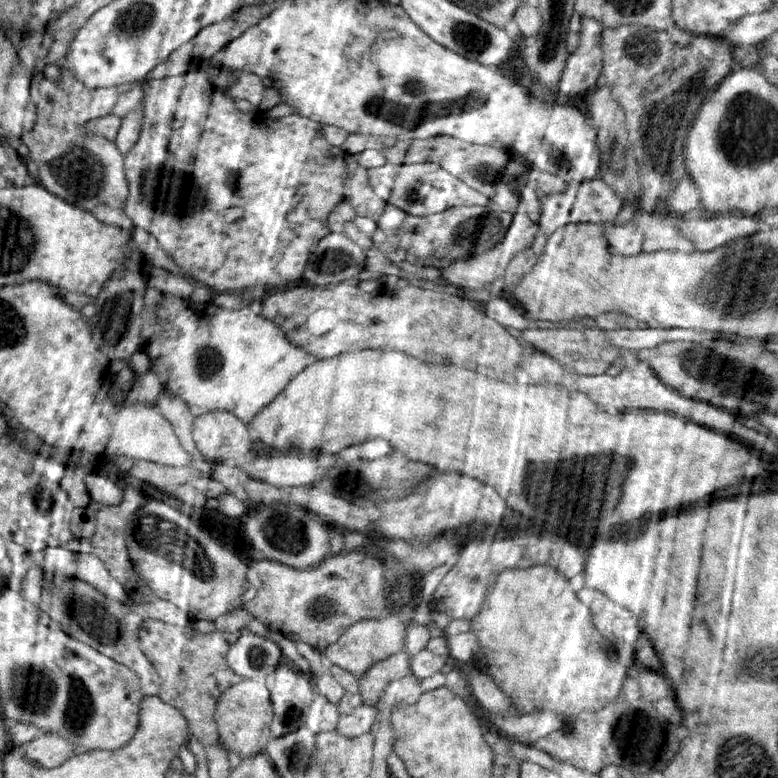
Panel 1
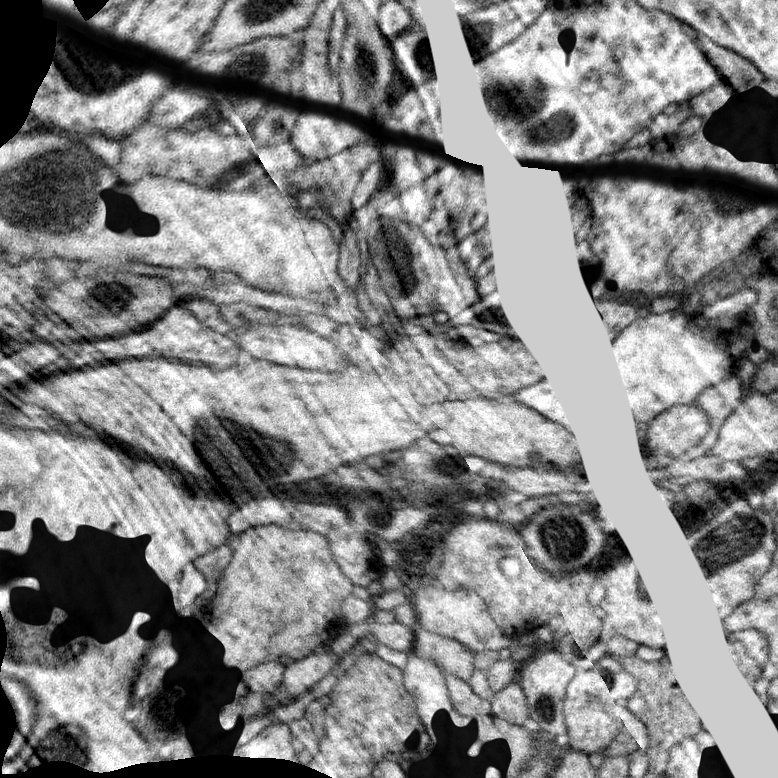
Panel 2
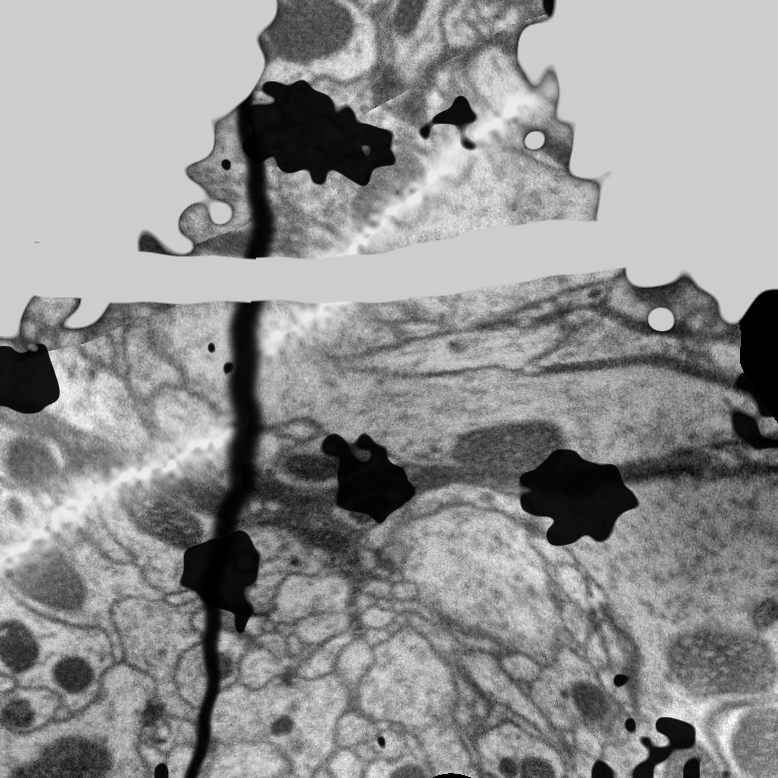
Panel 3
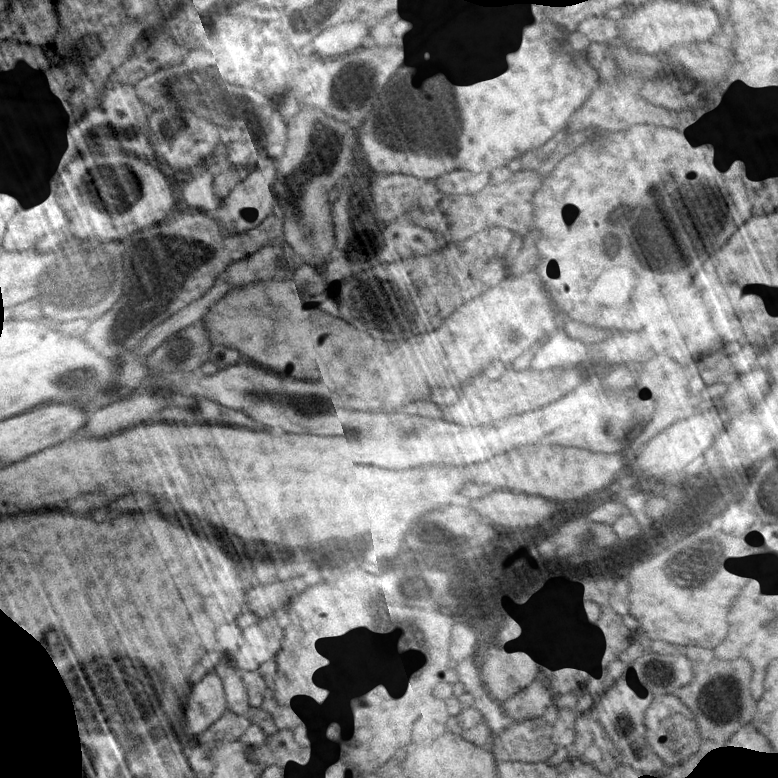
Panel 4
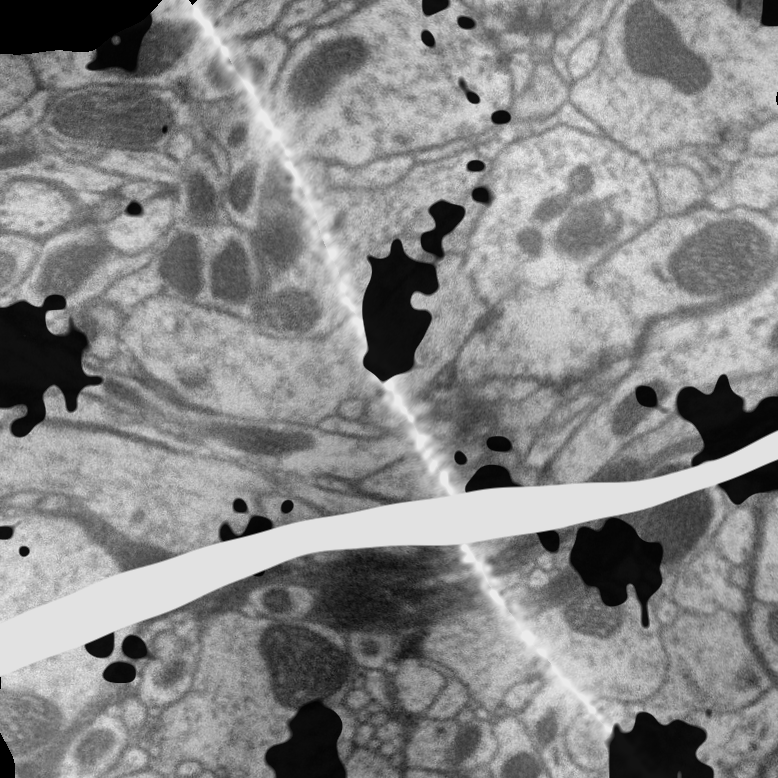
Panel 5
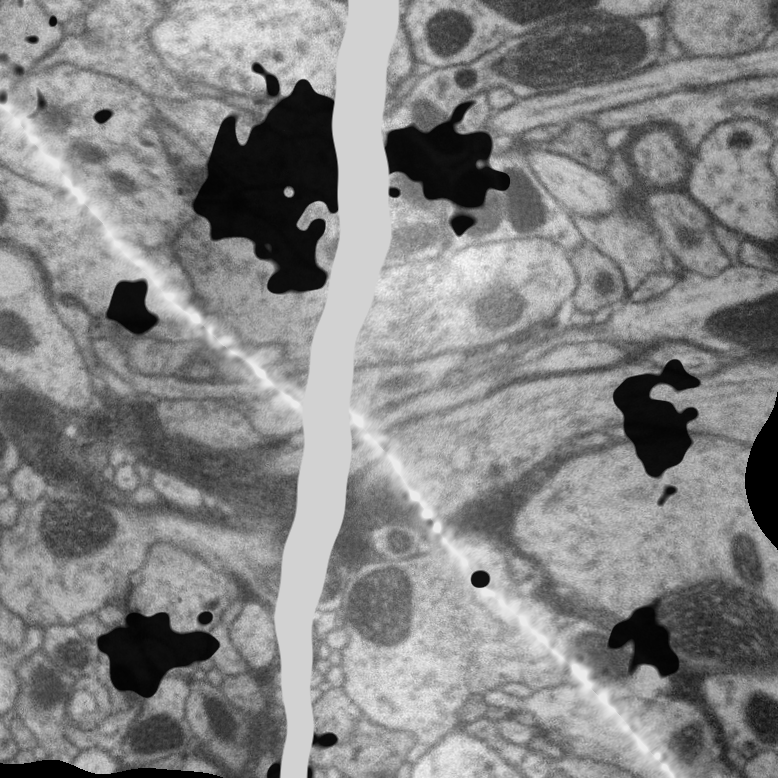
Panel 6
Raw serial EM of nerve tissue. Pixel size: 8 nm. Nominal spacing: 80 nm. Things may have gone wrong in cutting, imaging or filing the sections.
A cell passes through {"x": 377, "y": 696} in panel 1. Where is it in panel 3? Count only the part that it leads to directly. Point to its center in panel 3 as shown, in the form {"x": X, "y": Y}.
{"x": 315, "y": 630}

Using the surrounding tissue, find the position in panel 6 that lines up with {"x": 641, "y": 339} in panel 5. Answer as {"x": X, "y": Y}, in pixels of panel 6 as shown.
{"x": 38, "y": 277}

